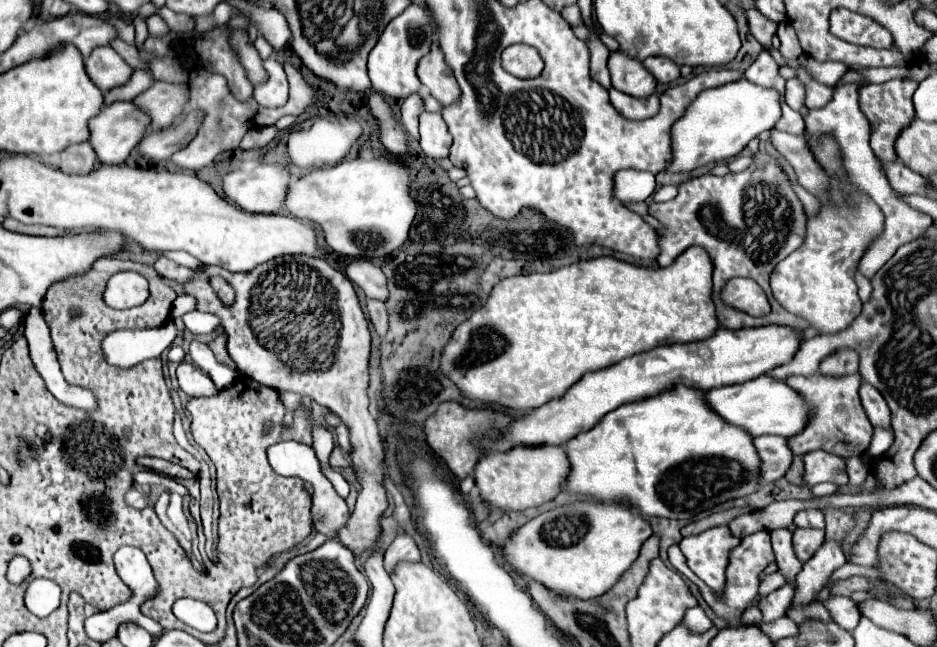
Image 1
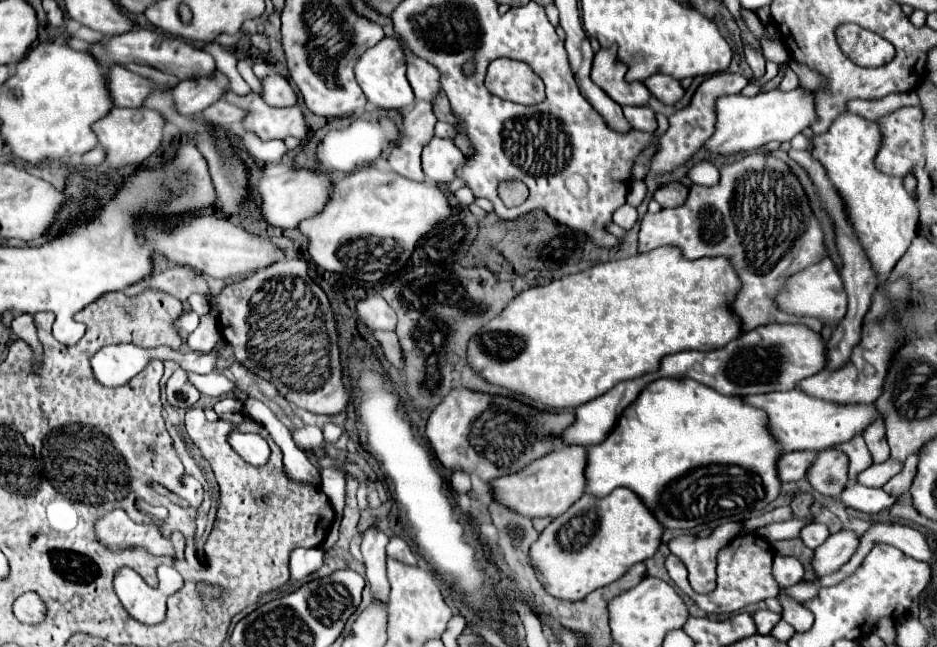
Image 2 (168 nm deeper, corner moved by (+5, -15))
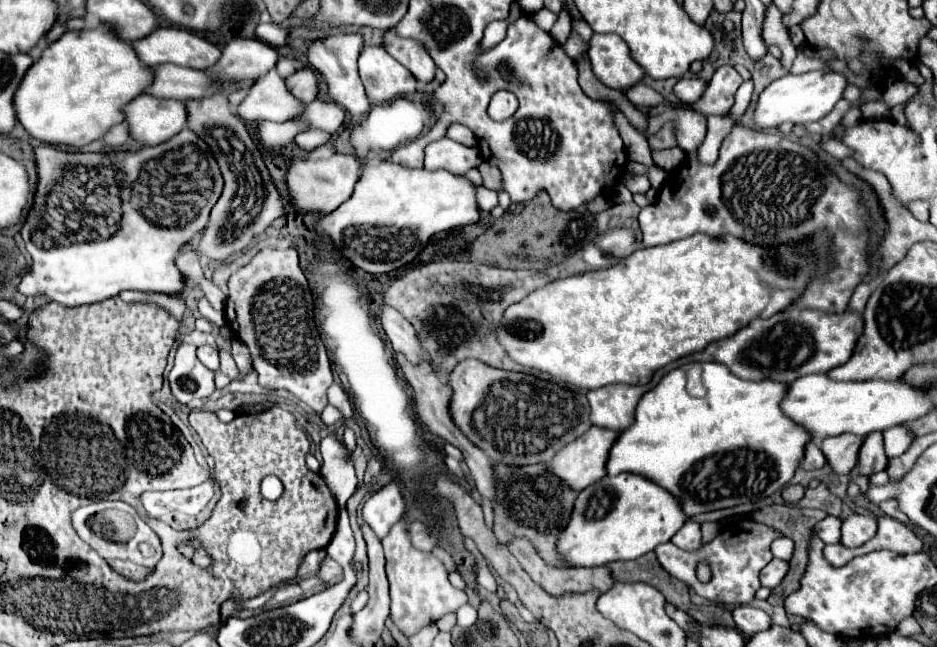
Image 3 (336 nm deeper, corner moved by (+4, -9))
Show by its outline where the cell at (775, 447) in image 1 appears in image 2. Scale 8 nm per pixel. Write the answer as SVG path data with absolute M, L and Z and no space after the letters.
M791 451L783 453L777 467L779 467L779 477L781 481L799 481L807 475L807 469L815 461L817 453L815 451Z

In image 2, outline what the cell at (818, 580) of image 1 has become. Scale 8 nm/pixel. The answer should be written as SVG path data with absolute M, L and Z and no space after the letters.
M837 531L827 537L827 541L815 551L815 573L823 577L837 571L859 547L859 535L853 531Z

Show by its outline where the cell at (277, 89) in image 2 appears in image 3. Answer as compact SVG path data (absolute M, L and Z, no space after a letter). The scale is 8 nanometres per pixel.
M310 67L292 73L290 77L286 77L286 85L288 91L304 103L312 103L316 99L318 93L318 81L316 81L316 71L312 71Z

